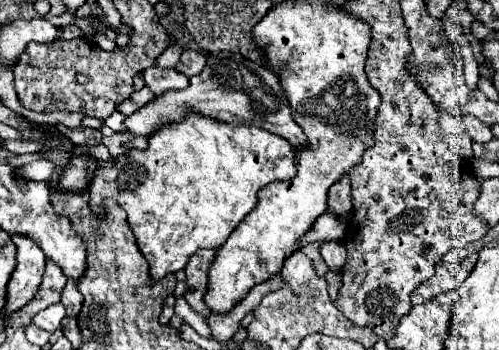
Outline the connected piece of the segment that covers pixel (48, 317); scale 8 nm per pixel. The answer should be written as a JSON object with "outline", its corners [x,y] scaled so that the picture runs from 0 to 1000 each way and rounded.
{"outline":[[[116,863],[116,869],[96,874],[96,880],[84,886],[80,897],[72,897],[72,903],[64,909],[64,926],[72,926],[76,937],[84,937],[84,943],[92,943],[92,949],[108,949],[108,943],[120,937],[124,909],[128,909],[128,874]]]}

